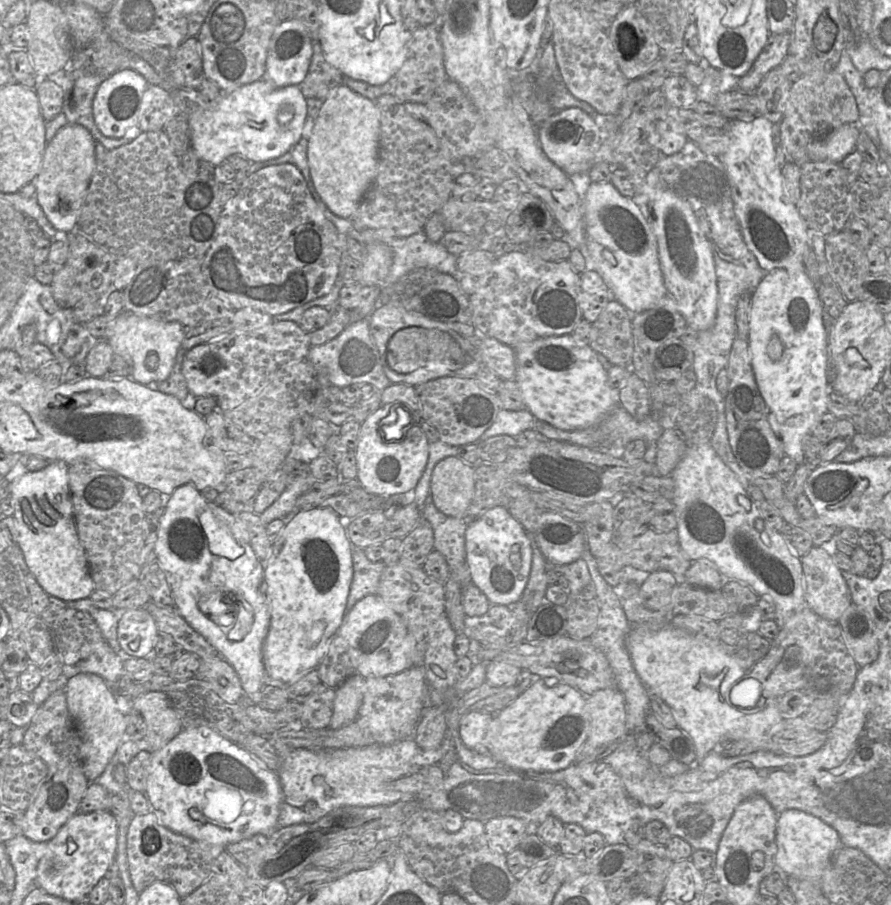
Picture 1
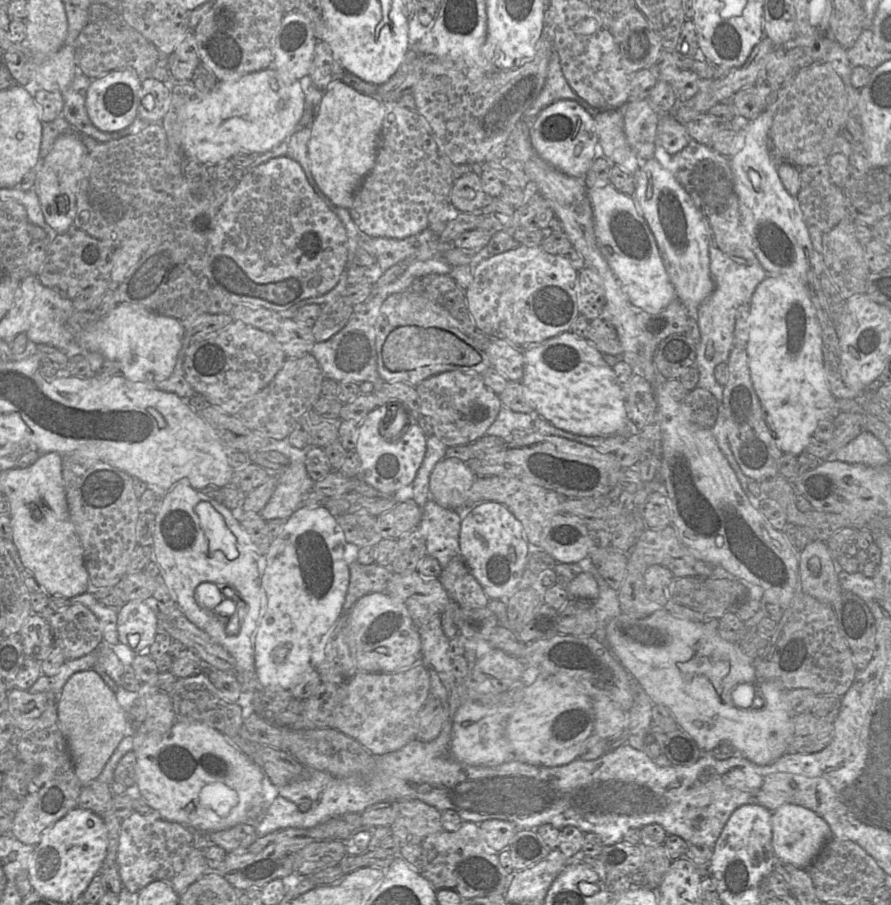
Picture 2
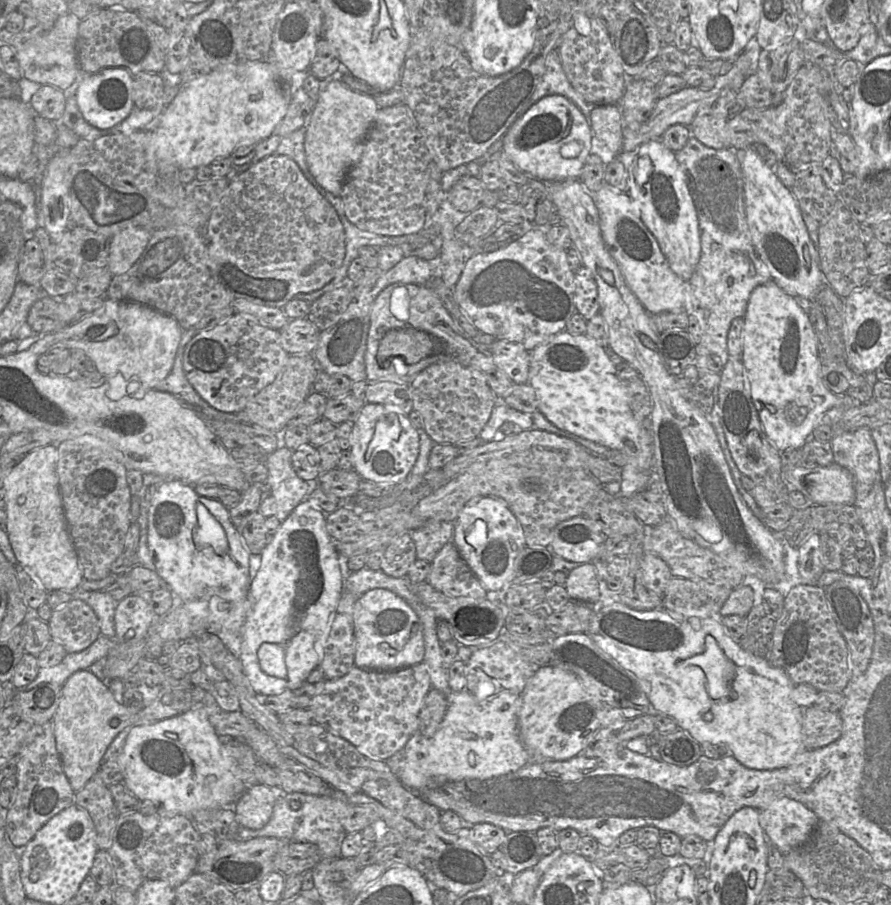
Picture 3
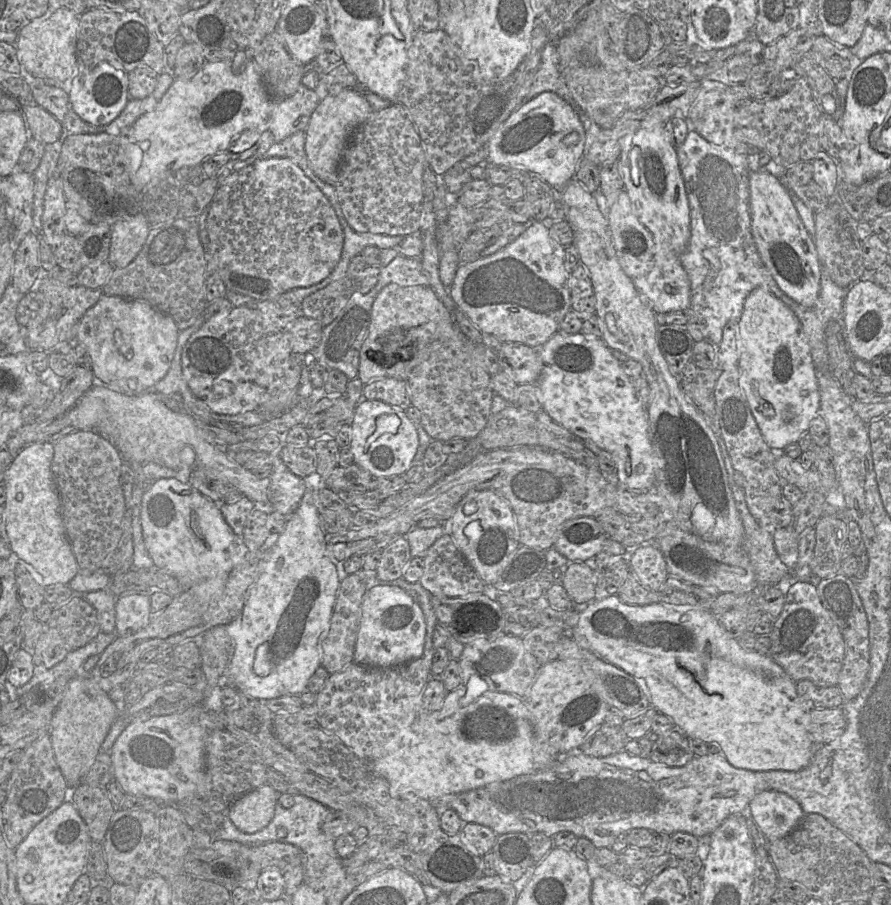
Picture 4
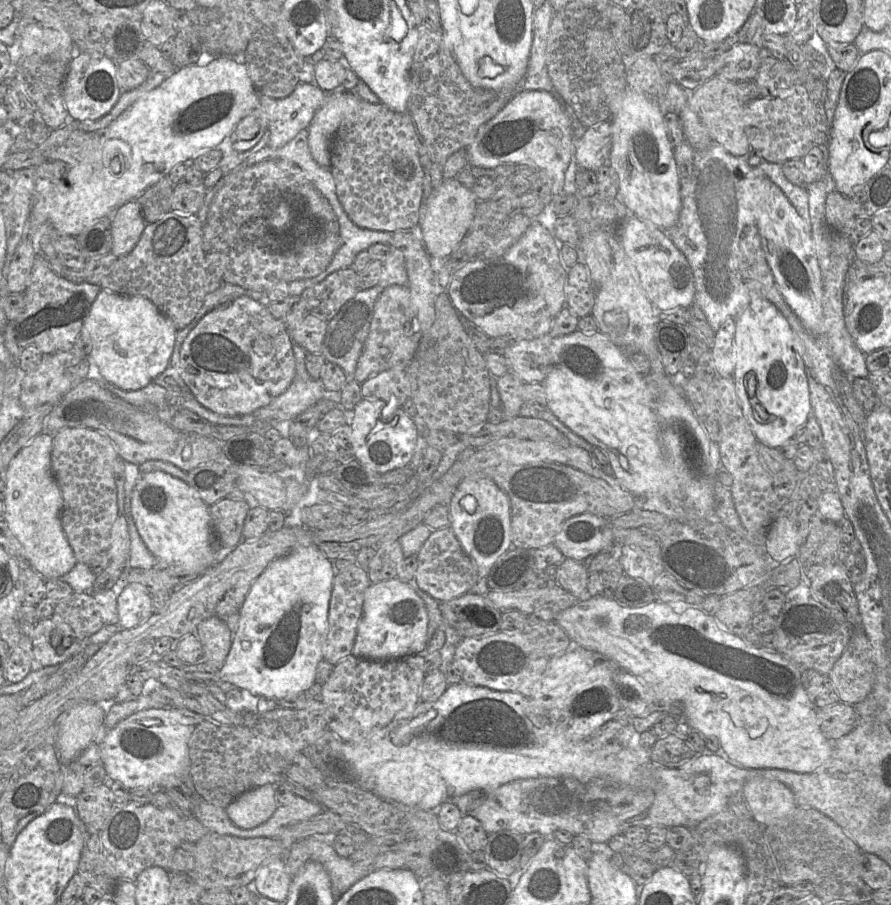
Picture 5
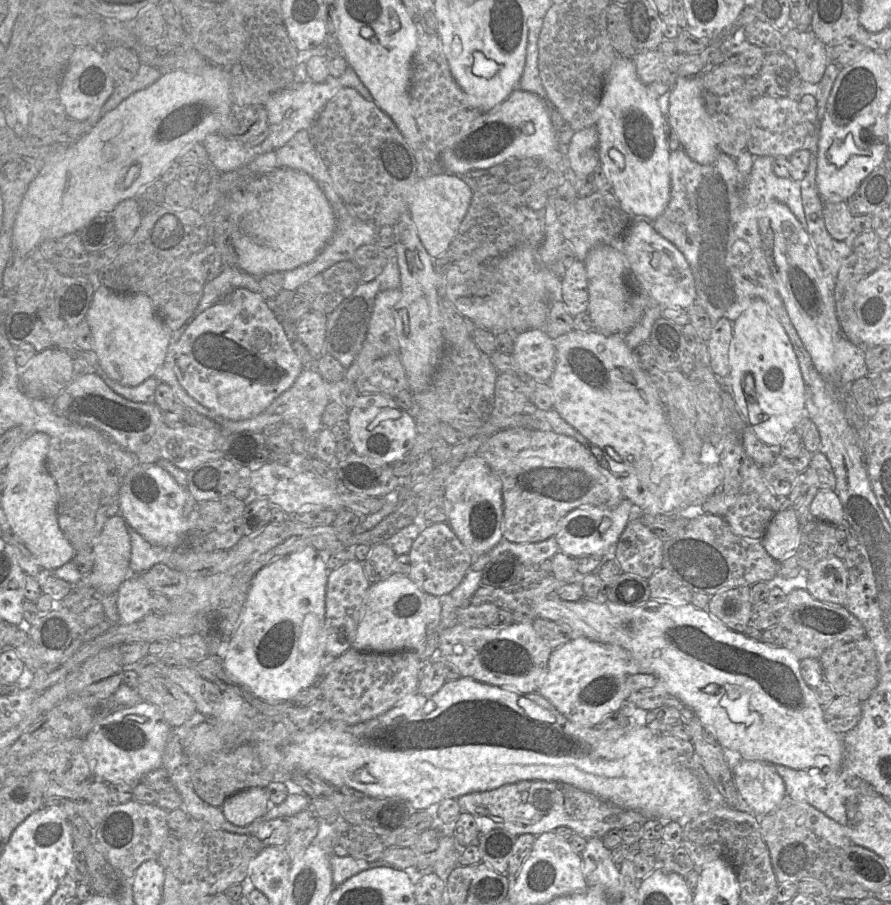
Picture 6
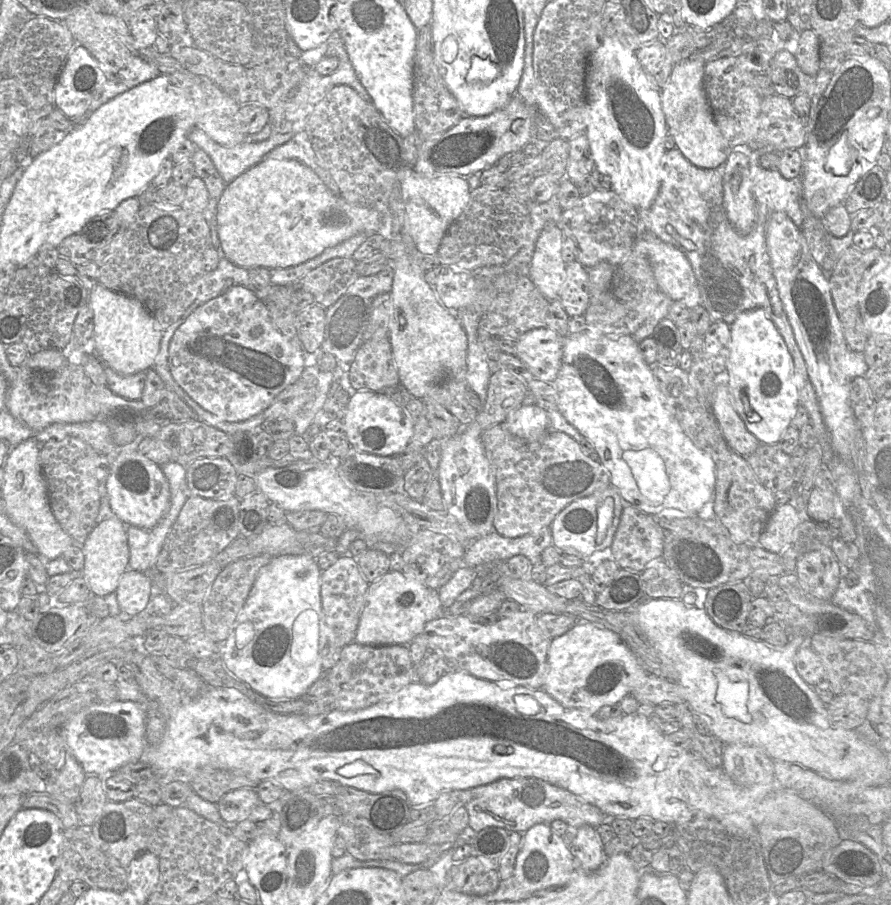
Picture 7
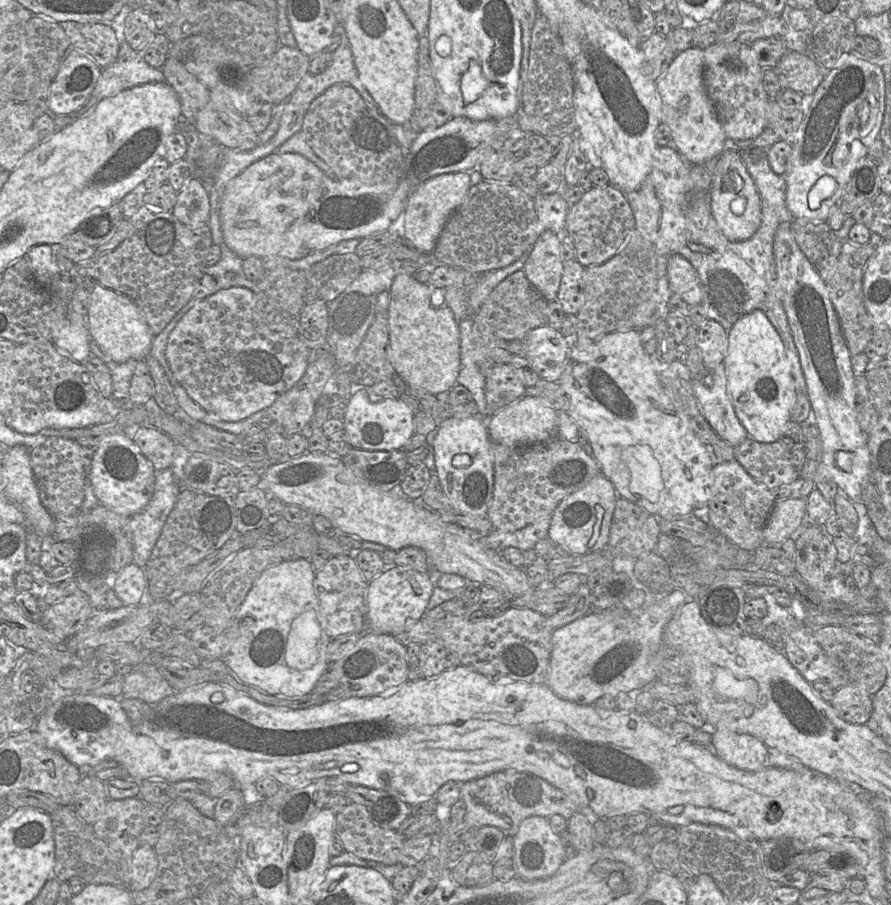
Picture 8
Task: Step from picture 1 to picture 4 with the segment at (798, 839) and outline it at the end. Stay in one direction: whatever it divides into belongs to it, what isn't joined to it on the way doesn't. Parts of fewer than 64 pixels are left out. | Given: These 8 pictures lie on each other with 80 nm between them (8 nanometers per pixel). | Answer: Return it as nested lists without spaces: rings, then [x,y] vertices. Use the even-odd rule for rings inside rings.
[[[774,790],[757,794],[750,801],[747,810],[768,840],[790,834],[805,815],[797,801]]]

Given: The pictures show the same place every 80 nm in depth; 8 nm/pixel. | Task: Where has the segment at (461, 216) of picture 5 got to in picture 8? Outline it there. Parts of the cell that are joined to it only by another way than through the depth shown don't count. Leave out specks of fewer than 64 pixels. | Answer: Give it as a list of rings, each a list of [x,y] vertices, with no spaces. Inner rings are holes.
[[[462,171],[435,176],[413,190],[404,208],[404,237],[416,250],[432,254],[445,224],[462,204],[470,187],[470,173]]]

